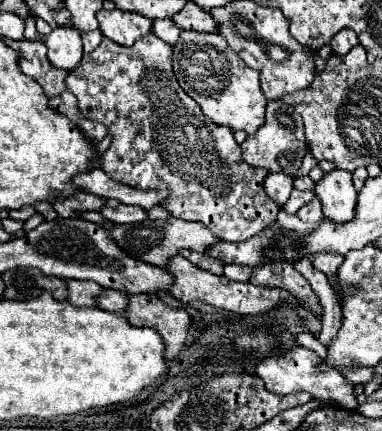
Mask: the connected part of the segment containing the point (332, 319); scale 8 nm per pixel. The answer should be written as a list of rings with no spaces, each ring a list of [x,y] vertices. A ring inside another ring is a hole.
[[[304,257],[294,267],[306,277],[306,281],[312,285],[312,291],[320,299],[320,305],[322,305],[324,313],[322,313],[322,331],[320,331],[318,339],[328,347],[330,341],[338,335],[338,331],[342,327],[342,309],[340,309],[338,297],[336,297],[334,289],[330,287],[326,275],[316,271],[310,259]]]

